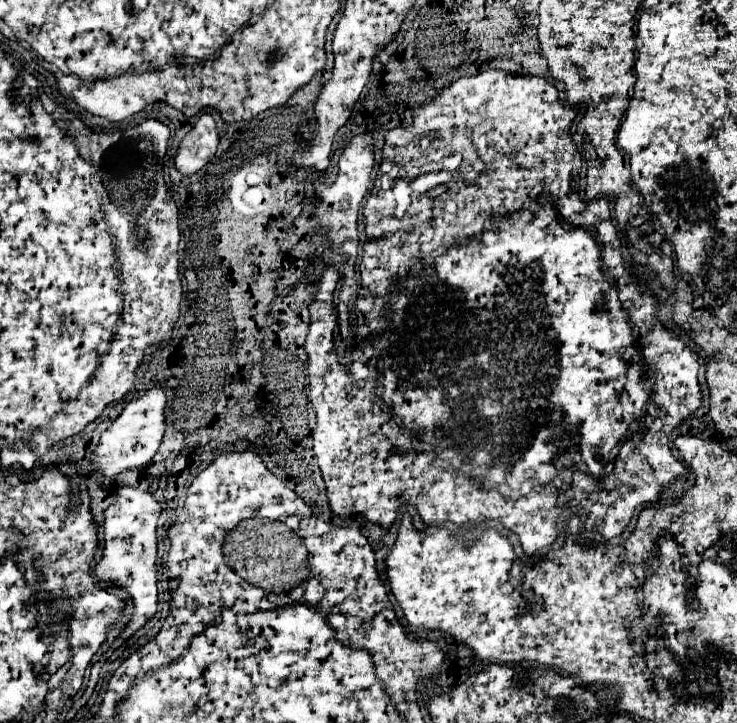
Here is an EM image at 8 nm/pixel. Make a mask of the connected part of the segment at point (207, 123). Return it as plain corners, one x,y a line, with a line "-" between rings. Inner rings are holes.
204,113
192,131
182,139
178,153
176,153
176,167
184,175
192,175
200,171
216,153
218,149
218,127
210,113

